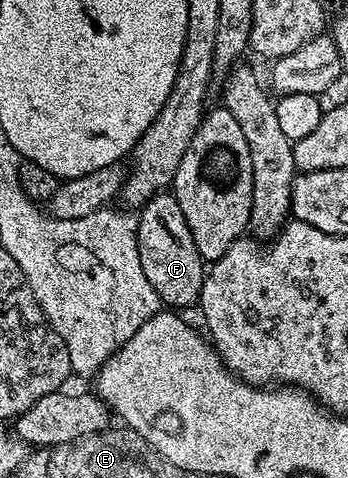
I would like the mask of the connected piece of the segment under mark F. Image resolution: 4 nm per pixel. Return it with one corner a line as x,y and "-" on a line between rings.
157,192
146,205
139,207
138,217
138,256
150,288
158,292
165,307
195,307
200,301
206,263
194,244
194,236
190,236
190,224
186,224
186,216
182,216
175,193

